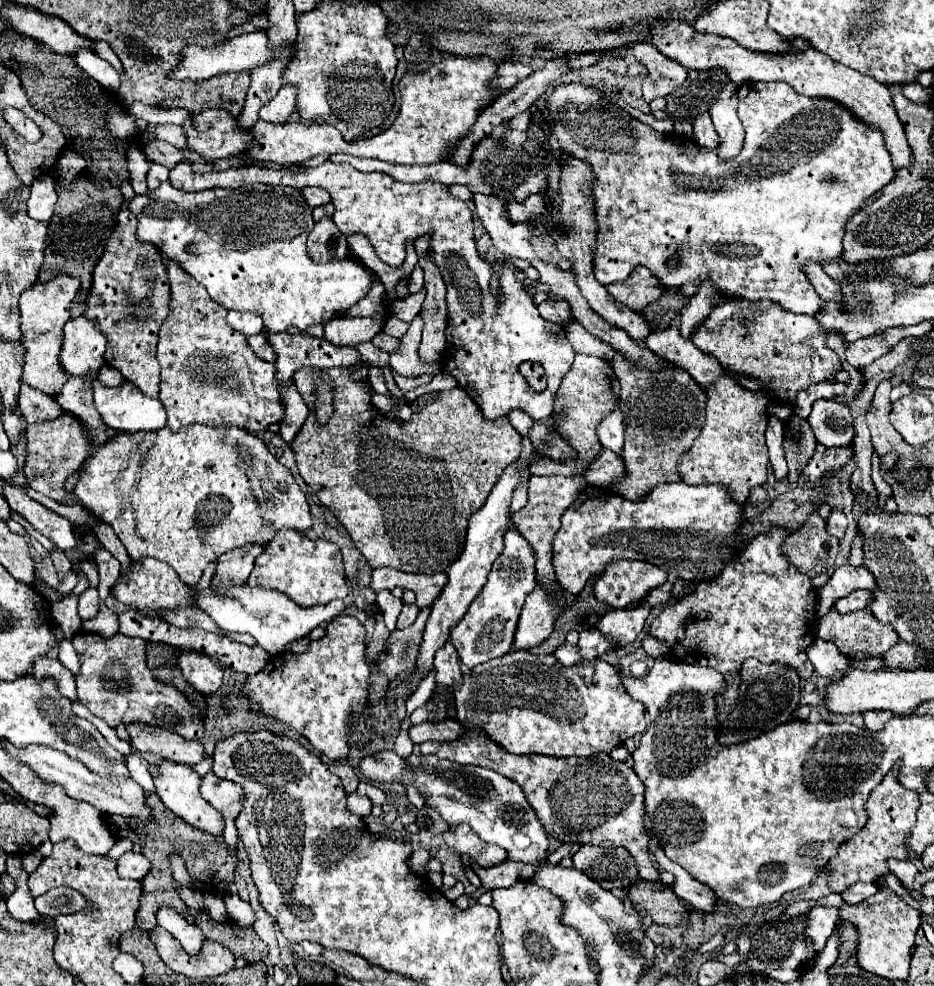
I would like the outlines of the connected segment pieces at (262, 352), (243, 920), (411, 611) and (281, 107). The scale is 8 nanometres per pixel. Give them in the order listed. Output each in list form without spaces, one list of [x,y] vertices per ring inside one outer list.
[[[264,333],[248,337],[248,343],[250,343],[252,351],[254,351],[260,359],[270,361],[270,363],[274,363],[274,361],[276,361],[276,353],[272,351],[272,345],[268,343],[268,339],[266,339],[266,335],[264,335]]]
[[[226,895],[224,903],[226,903],[226,911],[234,923],[240,923],[240,927],[248,927],[248,929],[254,927],[256,913],[250,907],[250,903],[242,901],[238,895]]]
[[[404,605],[402,613],[400,613],[400,617],[398,617],[396,629],[404,629],[404,627],[412,625],[414,619],[416,619],[416,615],[418,615],[418,607],[416,607],[416,605]]]
[[[282,85],[280,91],[276,93],[276,97],[272,101],[268,101],[262,109],[260,109],[260,119],[264,121],[272,121],[272,123],[286,123],[288,117],[294,113],[296,109],[296,87],[292,85]]]

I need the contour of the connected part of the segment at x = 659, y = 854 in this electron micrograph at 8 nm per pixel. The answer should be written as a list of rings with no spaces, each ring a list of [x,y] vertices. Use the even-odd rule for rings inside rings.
[[[650,837],[650,851],[654,853],[656,857],[656,863],[660,865],[660,869],[664,871],[670,871],[676,875],[674,879],[674,893],[680,897],[680,899],[686,899],[694,909],[702,911],[702,913],[710,913],[716,905],[718,905],[718,899],[716,895],[710,891],[710,887],[706,887],[704,883],[692,879],[692,875],[688,875],[688,871],[684,871],[680,865],[676,865],[674,861],[670,861],[662,849],[658,849],[656,845],[656,839]]]

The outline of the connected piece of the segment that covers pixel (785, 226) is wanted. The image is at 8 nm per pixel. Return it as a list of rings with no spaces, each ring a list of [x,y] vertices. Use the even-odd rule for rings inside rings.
[[[576,83],[576,85],[556,87],[554,95],[546,103],[546,111],[550,113],[552,139],[554,137],[558,139],[560,149],[576,155],[578,159],[588,161],[596,173],[594,203],[596,203],[596,215],[598,215],[598,247],[596,247],[596,257],[594,257],[594,273],[602,285],[608,285],[614,281],[624,281],[630,277],[630,273],[636,265],[644,265],[654,275],[658,275],[658,279],[670,289],[682,287],[686,283],[698,283],[698,279],[700,281],[712,279],[716,283],[716,287],[722,289],[722,293],[726,293],[728,297],[738,297],[738,299],[748,299],[748,301],[768,299],[768,301],[780,303],[784,309],[790,309],[792,313],[818,315],[824,301],[818,295],[818,291],[810,285],[802,267],[806,265],[806,261],[814,261],[818,265],[822,265],[826,261],[842,261],[842,253],[844,253],[842,237],[844,237],[844,229],[850,223],[852,215],[856,215],[860,211],[860,207],[866,203],[866,199],[880,193],[896,175],[896,171],[892,167],[892,157],[884,145],[884,133],[880,129],[872,129],[866,123],[862,123],[860,119],[856,119],[856,115],[852,115],[852,111],[846,109],[842,103],[836,103],[834,99],[826,99],[826,97],[800,95],[798,91],[788,87],[788,83],[742,83],[738,87],[738,117],[746,129],[746,139],[744,139],[742,153],[736,159],[726,161],[726,163],[722,159],[718,159],[714,151],[710,151],[710,149],[704,151],[702,147],[696,147],[696,143],[692,143],[692,139],[688,139],[684,135],[676,135],[676,133],[664,135],[664,133],[654,131],[650,125],[646,125],[638,119],[632,119],[626,111],[618,109],[618,105],[604,103],[600,93],[586,85]],[[678,249],[680,249],[680,259],[682,259],[680,271],[668,271],[666,261]]]

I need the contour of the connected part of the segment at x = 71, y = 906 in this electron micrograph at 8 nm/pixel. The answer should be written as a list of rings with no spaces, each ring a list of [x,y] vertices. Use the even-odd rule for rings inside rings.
[[[54,887],[54,889],[46,891],[42,897],[38,897],[34,901],[34,905],[40,913],[50,915],[50,917],[62,915],[62,913],[76,913],[76,911],[92,909],[90,901],[70,887]]]

